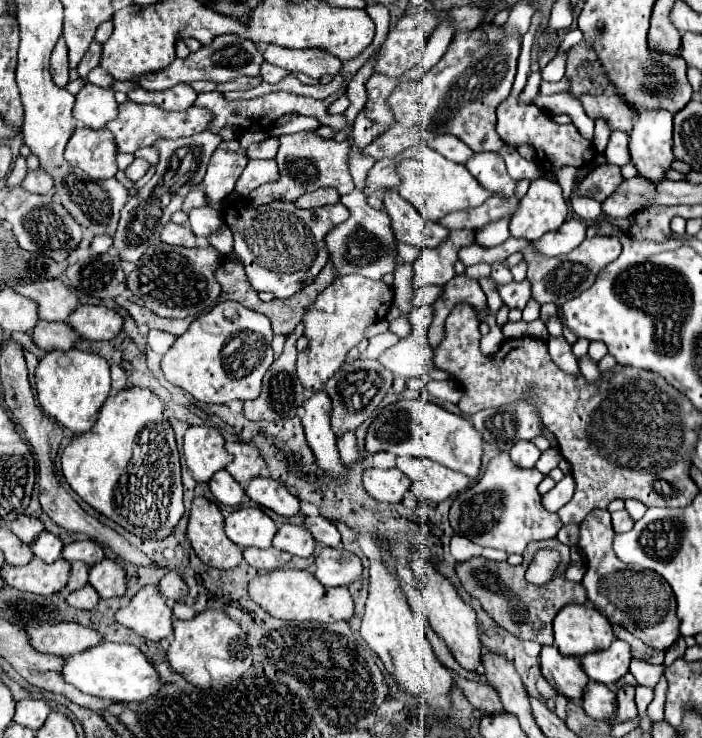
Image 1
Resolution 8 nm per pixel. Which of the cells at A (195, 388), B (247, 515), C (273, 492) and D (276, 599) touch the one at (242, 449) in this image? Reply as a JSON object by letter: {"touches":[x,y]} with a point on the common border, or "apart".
{"A":"apart","B":"apart","C":{"touches":[251,479]},"D":"apart"}

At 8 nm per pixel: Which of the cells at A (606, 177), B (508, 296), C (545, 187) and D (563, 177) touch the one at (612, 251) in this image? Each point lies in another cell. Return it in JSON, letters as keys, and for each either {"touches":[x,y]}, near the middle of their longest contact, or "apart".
{"A":"apart","B":{"touches":[530,286]},"C":{"touches":[520,238]},"D":"apart"}

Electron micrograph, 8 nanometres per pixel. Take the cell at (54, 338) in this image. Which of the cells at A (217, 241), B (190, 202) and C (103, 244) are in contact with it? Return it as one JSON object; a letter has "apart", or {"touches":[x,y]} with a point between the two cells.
{"A":"apart","B":"apart","C":"apart"}

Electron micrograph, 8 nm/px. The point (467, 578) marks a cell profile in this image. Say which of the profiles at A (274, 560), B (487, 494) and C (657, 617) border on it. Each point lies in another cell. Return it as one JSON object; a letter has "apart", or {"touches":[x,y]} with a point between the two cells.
{"A":"apart","B":{"touches":[531,541]},"C":{"touches":[585,590]}}

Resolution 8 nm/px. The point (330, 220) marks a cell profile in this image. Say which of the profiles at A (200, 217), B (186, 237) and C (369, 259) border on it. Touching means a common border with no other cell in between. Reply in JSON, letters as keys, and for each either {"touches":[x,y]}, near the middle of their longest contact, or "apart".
{"A":{"touches":[223,217]},"B":"apart","C":{"touches":[345,219]}}

